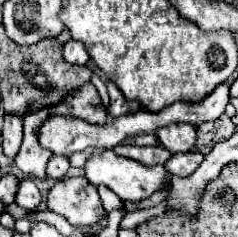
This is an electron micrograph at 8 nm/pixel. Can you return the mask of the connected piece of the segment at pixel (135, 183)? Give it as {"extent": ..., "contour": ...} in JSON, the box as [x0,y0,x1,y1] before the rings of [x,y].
{"extent":[86,151,172,203],"contour":[[[104,151],[102,155],[94,153],[88,163],[86,163],[86,179],[94,185],[108,185],[118,197],[122,197],[122,201],[132,201],[132,203],[138,203],[146,197],[150,197],[152,193],[156,191],[162,191],[170,179],[172,179],[172,173],[164,167],[164,165],[152,165],[152,167],[146,167],[134,159],[128,159],[128,157],[120,157],[116,155],[114,151]]]}

